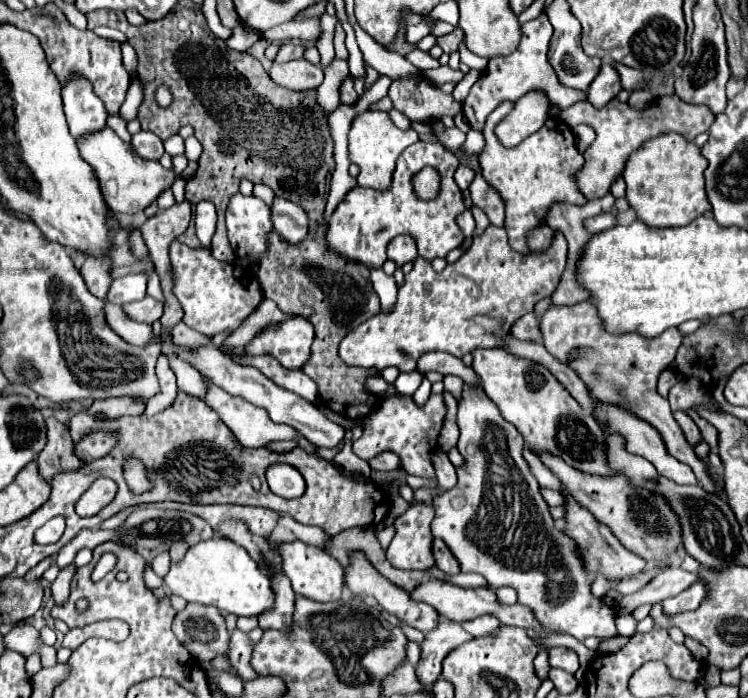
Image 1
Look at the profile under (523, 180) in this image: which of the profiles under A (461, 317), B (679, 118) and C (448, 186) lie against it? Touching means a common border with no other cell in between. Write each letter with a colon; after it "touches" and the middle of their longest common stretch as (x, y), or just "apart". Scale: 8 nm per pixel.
A: touches (511, 246)
B: touches (575, 180)
C: apart

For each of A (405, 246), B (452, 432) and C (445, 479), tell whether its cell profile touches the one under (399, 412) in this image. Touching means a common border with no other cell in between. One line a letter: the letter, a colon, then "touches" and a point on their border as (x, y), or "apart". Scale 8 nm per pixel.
A: apart
B: touches (443, 420)
C: touches (433, 464)

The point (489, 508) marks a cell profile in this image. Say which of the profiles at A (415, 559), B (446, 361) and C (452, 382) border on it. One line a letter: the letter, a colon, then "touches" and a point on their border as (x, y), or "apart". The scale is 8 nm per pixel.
A: touches (432, 520)
B: touches (471, 382)
C: touches (461, 390)

